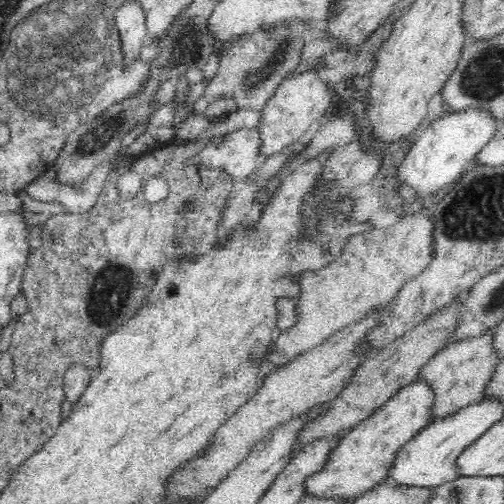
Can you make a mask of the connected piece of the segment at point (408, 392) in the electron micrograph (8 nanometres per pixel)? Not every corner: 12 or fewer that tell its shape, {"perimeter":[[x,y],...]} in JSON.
{"perimeter":[[419,379],[341,435],[305,496],[348,502],[385,482],[432,420]]}

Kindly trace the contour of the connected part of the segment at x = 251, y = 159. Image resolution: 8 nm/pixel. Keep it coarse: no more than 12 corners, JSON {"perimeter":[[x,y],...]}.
{"perimeter":[[257,128],[213,136],[183,166],[248,177],[263,162]]}

